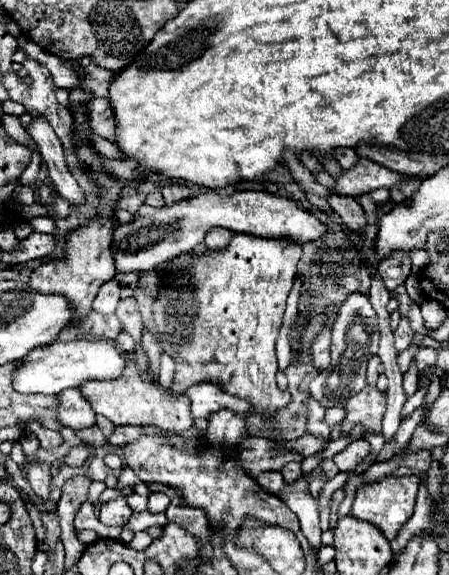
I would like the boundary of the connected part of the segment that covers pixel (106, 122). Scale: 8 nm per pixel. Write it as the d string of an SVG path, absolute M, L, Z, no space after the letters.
M92 99L88 103L88 125L96 135L114 141L114 115L106 99Z

